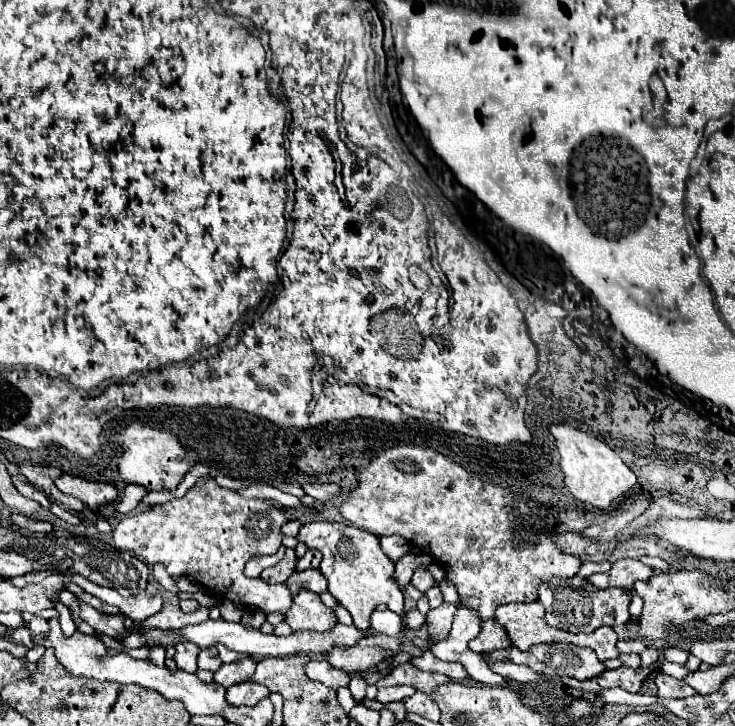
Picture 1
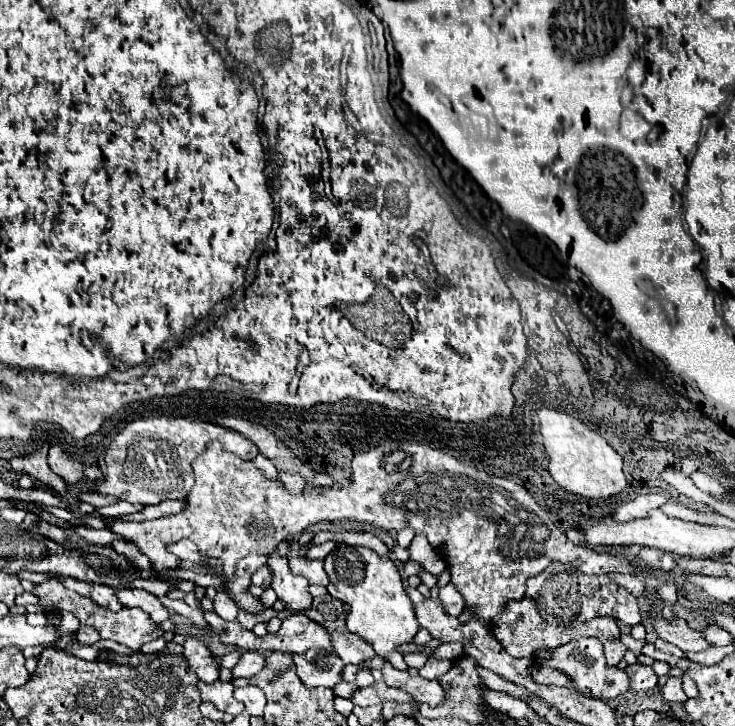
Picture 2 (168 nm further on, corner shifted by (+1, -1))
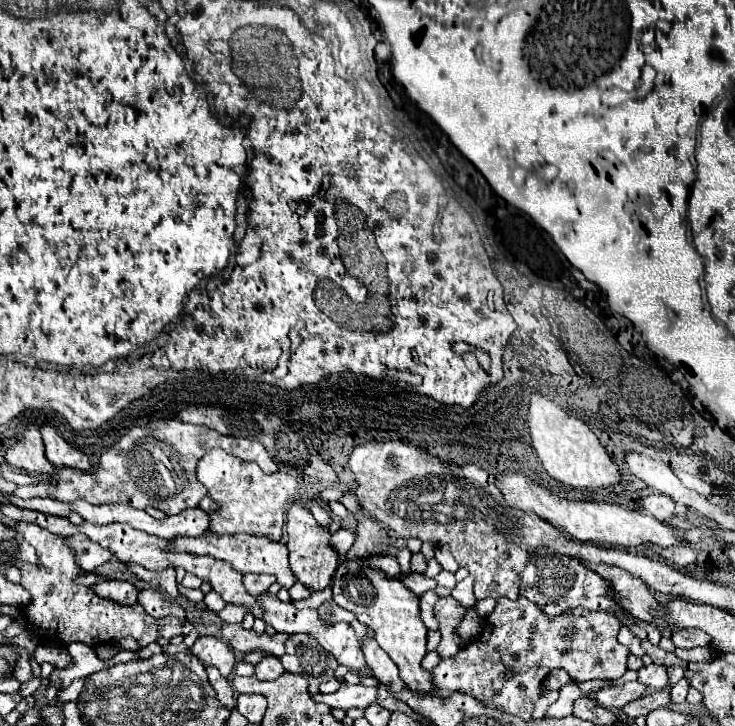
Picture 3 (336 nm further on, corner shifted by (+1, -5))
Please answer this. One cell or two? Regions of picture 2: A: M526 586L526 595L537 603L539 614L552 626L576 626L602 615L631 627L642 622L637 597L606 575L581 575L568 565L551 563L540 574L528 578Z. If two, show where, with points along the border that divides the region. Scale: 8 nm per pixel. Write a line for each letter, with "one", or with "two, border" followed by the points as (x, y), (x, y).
A: one

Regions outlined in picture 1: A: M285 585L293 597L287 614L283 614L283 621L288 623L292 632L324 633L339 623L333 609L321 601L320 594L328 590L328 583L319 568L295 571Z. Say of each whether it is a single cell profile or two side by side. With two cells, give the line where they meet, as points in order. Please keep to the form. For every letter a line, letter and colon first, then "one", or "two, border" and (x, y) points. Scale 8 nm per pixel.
A: two, border (319, 594), (302, 587), (296, 594), (292, 595)

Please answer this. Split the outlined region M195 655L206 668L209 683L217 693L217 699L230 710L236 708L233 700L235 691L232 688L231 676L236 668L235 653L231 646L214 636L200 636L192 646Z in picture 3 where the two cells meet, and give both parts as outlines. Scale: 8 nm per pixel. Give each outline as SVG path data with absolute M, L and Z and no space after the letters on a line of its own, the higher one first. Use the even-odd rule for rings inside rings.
M200 636L192 646L192 655L195 655L204 668L217 667L225 677L231 678L236 668L235 653L231 646L214 636Z
M208 666L206 669L209 683L217 693L217 699L223 703L224 706L229 707L230 710L236 708L236 702L233 700L235 691L232 688L231 678L220 674L217 667Z

